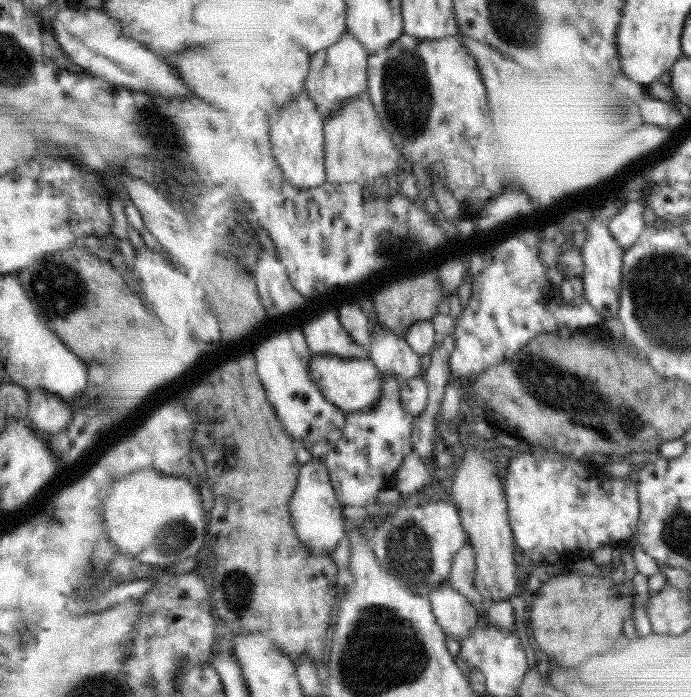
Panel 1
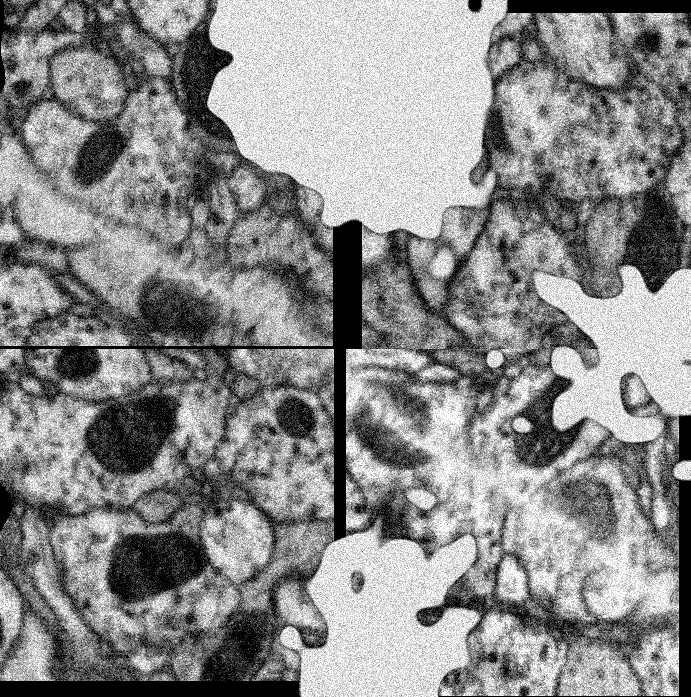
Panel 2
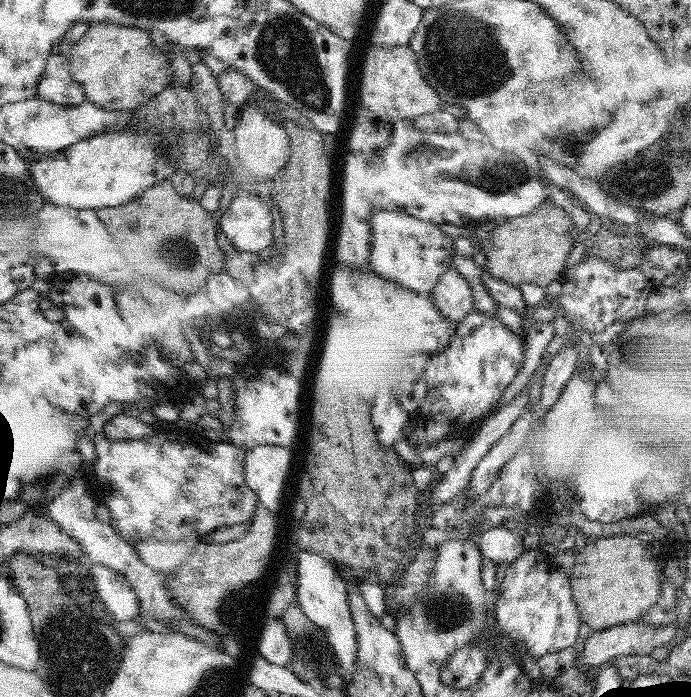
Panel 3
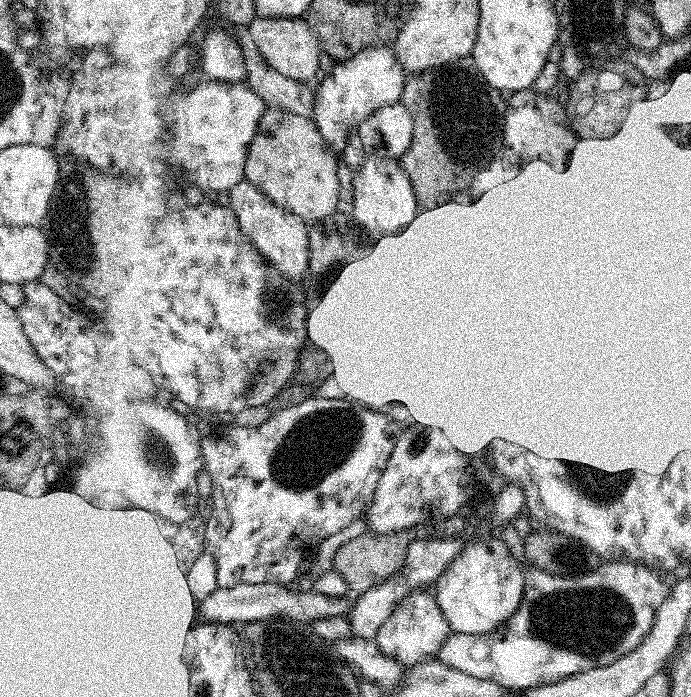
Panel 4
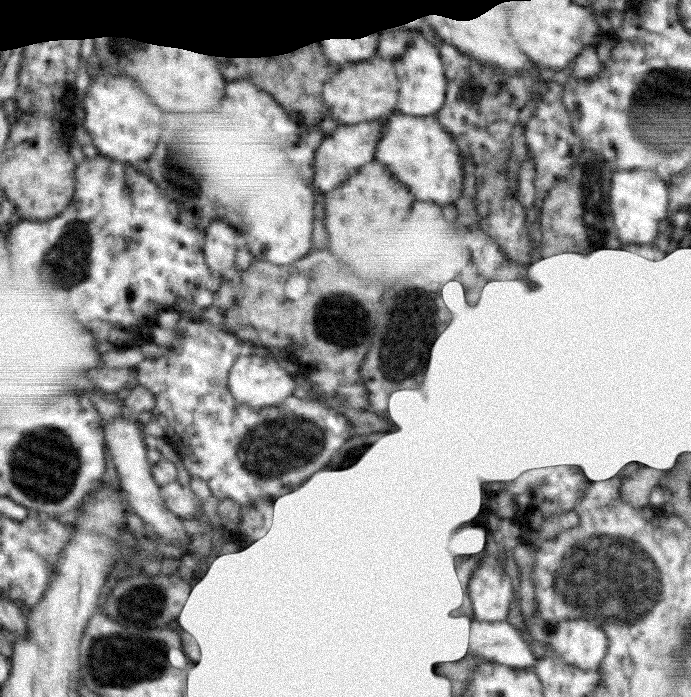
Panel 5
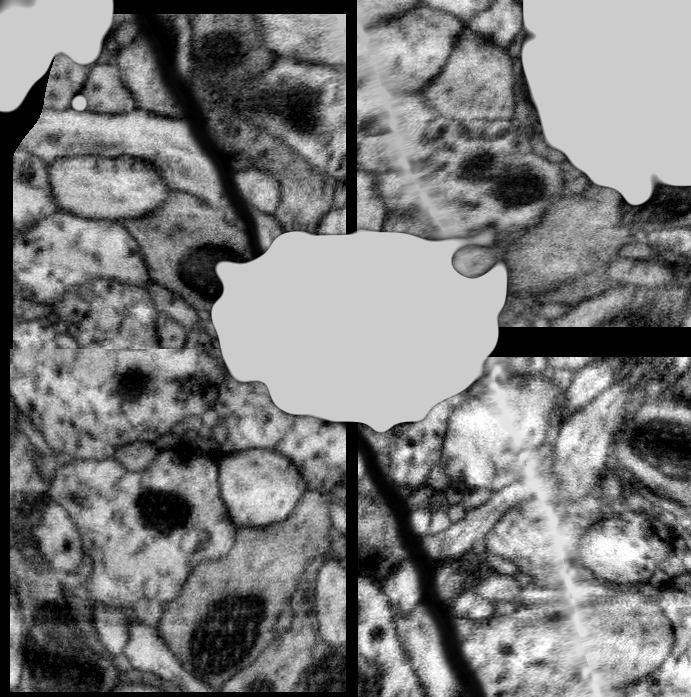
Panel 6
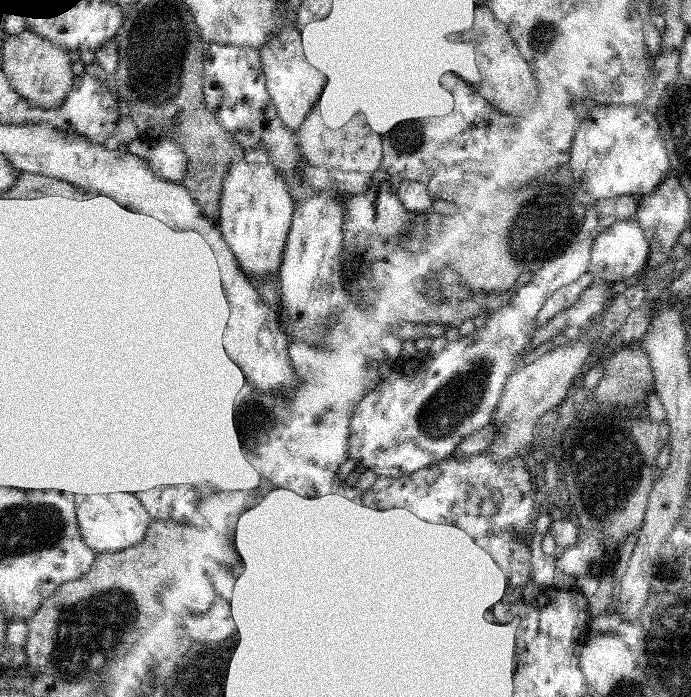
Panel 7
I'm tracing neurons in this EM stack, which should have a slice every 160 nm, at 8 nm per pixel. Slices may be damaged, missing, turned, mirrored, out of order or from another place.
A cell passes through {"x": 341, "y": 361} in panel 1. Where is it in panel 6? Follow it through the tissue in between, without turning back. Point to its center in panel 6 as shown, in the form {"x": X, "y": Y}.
{"x": 196, "y": 161}

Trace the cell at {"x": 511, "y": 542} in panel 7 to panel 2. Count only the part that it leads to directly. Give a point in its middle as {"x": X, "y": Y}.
{"x": 610, "y": 596}

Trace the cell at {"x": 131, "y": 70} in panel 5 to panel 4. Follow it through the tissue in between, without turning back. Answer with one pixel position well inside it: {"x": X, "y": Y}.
{"x": 442, "y": 25}

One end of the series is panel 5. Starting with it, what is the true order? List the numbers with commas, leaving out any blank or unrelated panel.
5, 4, 2, 7, 6, 3, 1

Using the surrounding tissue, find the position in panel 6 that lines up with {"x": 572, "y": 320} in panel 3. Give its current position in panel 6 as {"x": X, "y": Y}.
{"x": 569, "y": 380}

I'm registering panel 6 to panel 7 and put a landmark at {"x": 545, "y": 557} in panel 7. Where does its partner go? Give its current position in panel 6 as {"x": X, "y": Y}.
{"x": 663, "y": 552}

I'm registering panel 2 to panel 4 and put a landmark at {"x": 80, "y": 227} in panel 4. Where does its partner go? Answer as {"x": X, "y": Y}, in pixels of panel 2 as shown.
{"x": 643, "y": 228}

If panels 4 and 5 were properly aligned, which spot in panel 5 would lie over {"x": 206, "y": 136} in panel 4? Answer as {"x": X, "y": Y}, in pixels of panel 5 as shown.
{"x": 455, "y": 167}

